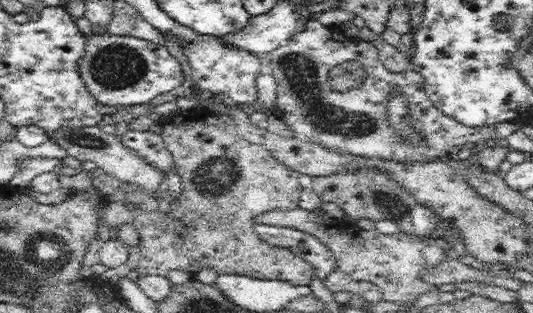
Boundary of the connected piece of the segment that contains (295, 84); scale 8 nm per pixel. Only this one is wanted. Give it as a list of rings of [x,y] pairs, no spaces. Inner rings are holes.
[[[316,17],[309,20],[301,32],[294,33],[291,37],[272,51],[269,55],[273,77],[276,81],[276,94],[274,94],[274,110],[278,116],[291,127],[295,137],[298,139],[313,140],[320,142],[327,148],[340,150],[352,157],[371,161],[390,161],[396,163],[433,163],[434,161],[445,161],[453,156],[455,150],[471,143],[487,140],[491,143],[498,141],[496,121],[472,125],[464,124],[454,117],[447,115],[428,100],[424,88],[424,79],[416,71],[404,71],[400,73],[388,70],[379,55],[375,46],[365,42],[359,37],[354,39],[346,37],[345,40],[338,40],[340,34],[334,36],[330,27],[322,25]],[[356,61],[365,68],[365,80],[363,83],[345,92],[336,92],[328,87],[326,76],[328,71],[336,64]],[[400,95],[404,101],[404,114],[400,116],[400,123],[406,123],[410,132],[403,134],[391,120],[389,104],[393,97]]]

